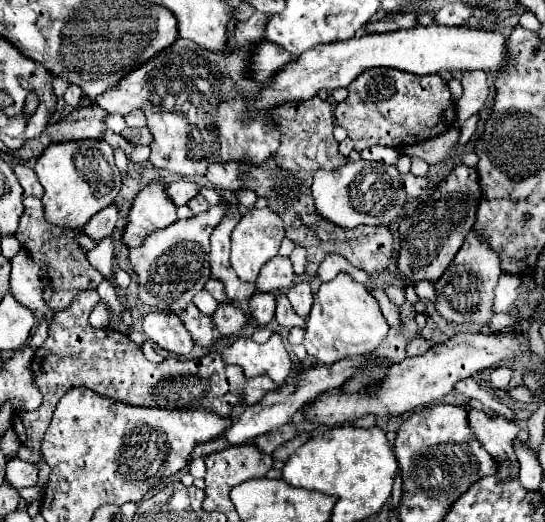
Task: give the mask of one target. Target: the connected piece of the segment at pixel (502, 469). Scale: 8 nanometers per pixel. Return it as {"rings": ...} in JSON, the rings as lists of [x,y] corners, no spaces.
{"rings":[[[466,405],[468,413],[468,425],[474,433],[474,437],[484,445],[484,449],[494,455],[498,463],[498,475],[506,479],[508,475],[518,473],[518,459],[514,453],[514,439],[520,431],[516,423],[506,421],[500,415],[488,415],[484,411],[476,411]]]}

